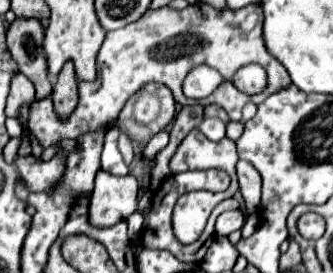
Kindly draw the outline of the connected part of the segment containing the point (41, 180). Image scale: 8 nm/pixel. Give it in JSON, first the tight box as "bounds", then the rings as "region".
{"bounds":[16,147,66,193],"region":[[[58,147],[56,155],[50,161],[38,159],[34,155],[26,155],[26,157],[18,155],[16,167],[18,167],[24,187],[28,187],[28,191],[32,193],[54,193],[54,187],[58,185],[60,177],[66,171],[64,159],[66,155],[62,147]]]}

